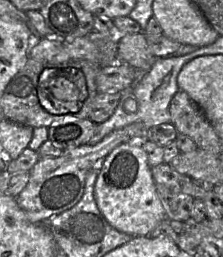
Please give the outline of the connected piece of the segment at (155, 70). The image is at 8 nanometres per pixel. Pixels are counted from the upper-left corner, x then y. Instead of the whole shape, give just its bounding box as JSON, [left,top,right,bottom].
[89,51,206,146]

